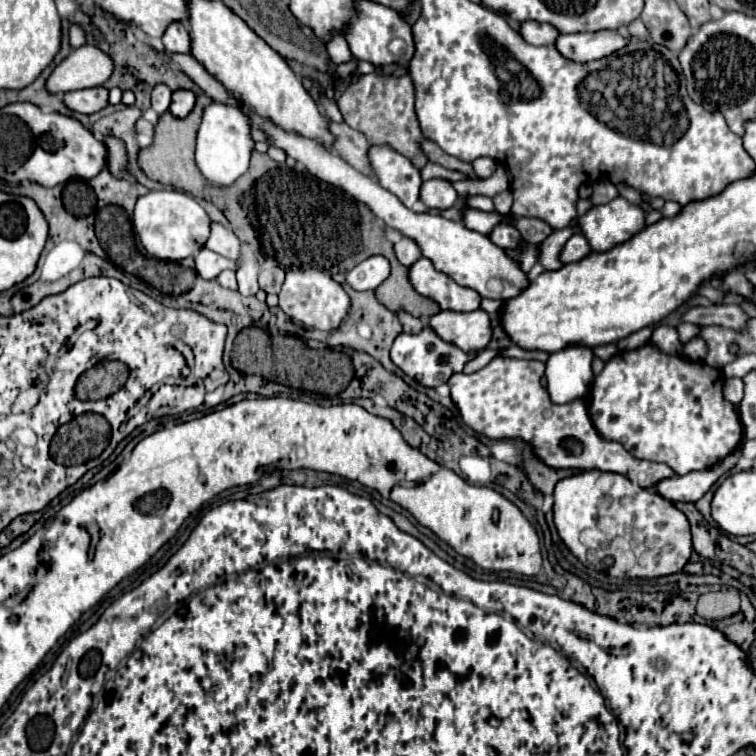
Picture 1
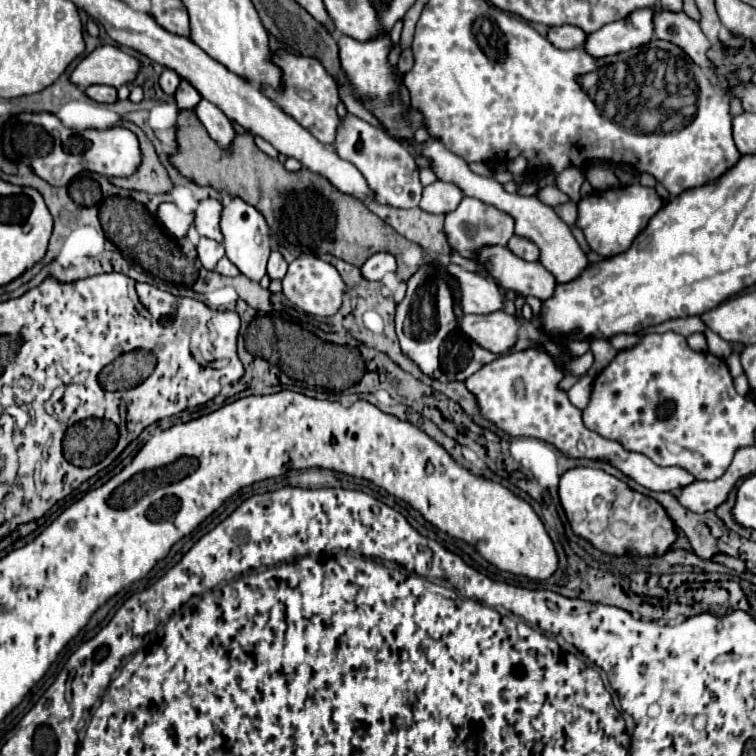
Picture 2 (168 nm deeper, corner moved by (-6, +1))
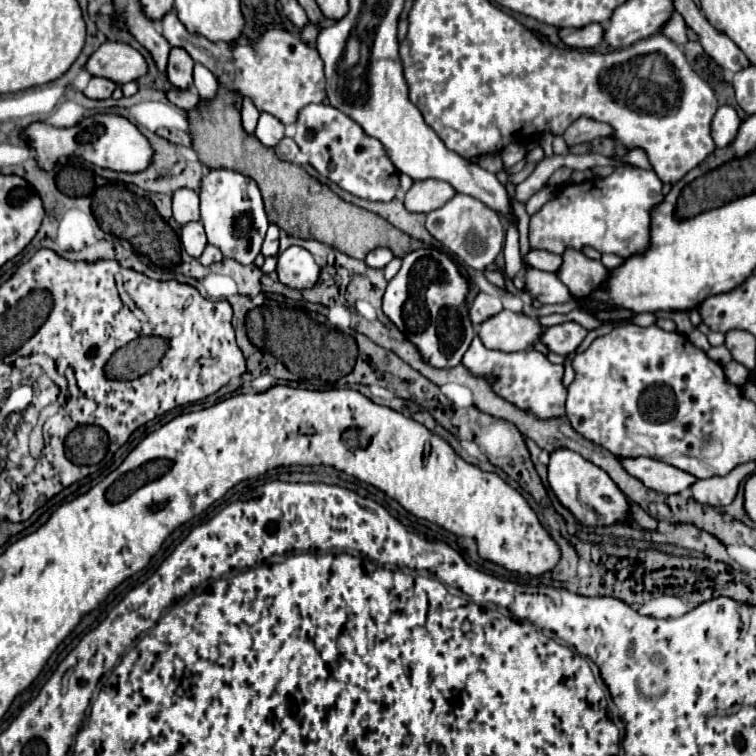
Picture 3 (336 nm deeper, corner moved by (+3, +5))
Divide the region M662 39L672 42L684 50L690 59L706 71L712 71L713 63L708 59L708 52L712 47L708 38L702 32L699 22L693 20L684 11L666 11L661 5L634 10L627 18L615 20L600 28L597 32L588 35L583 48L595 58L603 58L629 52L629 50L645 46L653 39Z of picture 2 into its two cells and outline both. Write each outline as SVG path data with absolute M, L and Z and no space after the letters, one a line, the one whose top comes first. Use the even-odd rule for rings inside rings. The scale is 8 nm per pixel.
M655 5L654 11L654 38L676 44L696 65L712 71L713 63L708 59L712 45L702 32L699 22L687 16L684 11L666 11L661 5Z
M654 7L634 10L627 18L615 20L588 35L583 48L595 58L629 52L654 39Z

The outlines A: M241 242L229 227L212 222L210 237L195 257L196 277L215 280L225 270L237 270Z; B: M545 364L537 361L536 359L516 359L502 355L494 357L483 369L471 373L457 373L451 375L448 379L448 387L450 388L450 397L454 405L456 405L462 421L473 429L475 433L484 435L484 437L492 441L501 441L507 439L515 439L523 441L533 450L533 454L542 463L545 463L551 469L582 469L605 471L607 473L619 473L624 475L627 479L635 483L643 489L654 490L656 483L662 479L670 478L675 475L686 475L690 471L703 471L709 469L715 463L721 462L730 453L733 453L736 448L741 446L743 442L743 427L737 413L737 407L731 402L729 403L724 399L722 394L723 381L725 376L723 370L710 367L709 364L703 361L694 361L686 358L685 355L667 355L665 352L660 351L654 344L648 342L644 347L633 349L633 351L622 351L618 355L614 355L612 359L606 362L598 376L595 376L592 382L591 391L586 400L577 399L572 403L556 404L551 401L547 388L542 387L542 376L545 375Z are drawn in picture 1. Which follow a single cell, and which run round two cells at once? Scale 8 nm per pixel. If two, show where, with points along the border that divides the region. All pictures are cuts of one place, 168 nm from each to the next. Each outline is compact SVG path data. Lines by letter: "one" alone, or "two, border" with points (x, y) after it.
A: two, border (205, 247), (220, 254), (235, 261)
B: two, border (587, 400), (591, 422), (604, 438), (619, 442), (637, 458), (664, 462), (675, 473)

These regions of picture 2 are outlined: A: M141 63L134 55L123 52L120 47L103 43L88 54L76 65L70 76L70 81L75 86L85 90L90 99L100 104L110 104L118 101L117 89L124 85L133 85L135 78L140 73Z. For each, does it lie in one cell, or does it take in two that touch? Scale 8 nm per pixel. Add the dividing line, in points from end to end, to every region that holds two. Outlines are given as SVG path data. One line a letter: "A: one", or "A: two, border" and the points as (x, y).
A: two, border (84, 89), (92, 84), (112, 85), (116, 89)

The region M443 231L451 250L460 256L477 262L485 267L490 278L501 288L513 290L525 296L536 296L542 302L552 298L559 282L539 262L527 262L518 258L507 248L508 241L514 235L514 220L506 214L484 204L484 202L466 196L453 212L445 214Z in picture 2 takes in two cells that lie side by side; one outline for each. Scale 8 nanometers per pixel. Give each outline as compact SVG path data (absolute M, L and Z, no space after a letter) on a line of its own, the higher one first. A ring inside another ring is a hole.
M466 196L462 198L456 210L445 214L443 231L451 250L458 252L460 256L472 260L472 262L479 263L480 251L483 248L507 247L508 241L514 235L514 220L506 212L488 206L477 198Z
M504 246L480 251L479 264L501 288L525 296L536 296L542 302L552 298L559 282L539 262L527 262Z

